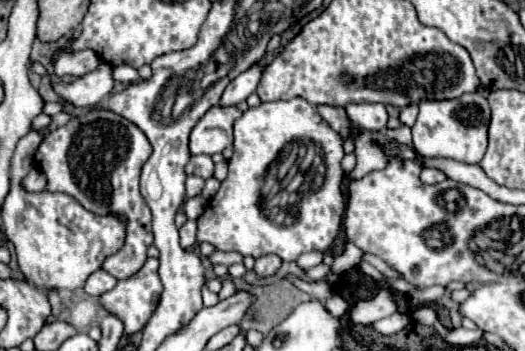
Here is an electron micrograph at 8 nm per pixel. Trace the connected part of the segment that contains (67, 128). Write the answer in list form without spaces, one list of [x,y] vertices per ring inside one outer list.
[[[94,109],[86,115],[72,117],[64,127],[52,131],[34,155],[34,163],[38,161],[38,167],[48,177],[48,191],[74,195],[88,211],[98,215],[124,213],[128,217],[126,243],[122,251],[110,255],[102,265],[118,281],[130,279],[142,269],[148,259],[146,251],[154,243],[150,209],[140,195],[138,185],[142,163],[150,157],[150,151],[150,141],[134,123],[114,111]]]

